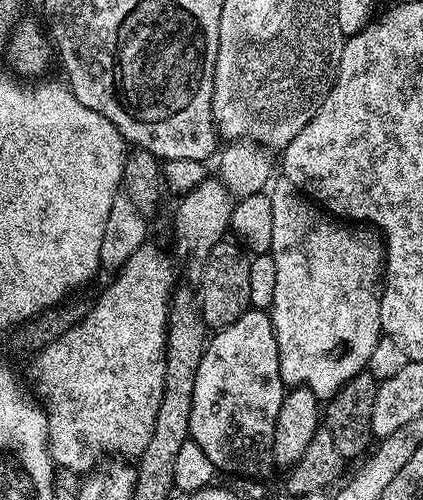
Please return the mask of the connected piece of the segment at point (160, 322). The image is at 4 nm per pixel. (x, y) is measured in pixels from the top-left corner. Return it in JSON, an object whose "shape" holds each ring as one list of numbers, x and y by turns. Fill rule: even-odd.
{"shape":[[154,243,142,244,118,269,115,281,99,296,99,301,92,303,83,321,77,322,72,329,61,334,56,341,49,343,39,354,34,357,31,372,35,375,35,388,38,399,41,401,47,414,47,446,51,449,51,459,60,469,68,468,71,472,86,474,96,467,104,458,137,458,149,446,149,438,153,438,153,422,157,422,157,410,161,406,161,394,165,386,165,350,167,349,167,313,171,306,173,289,177,281,171,273,171,264,163,257,159,248,154,248]]}

